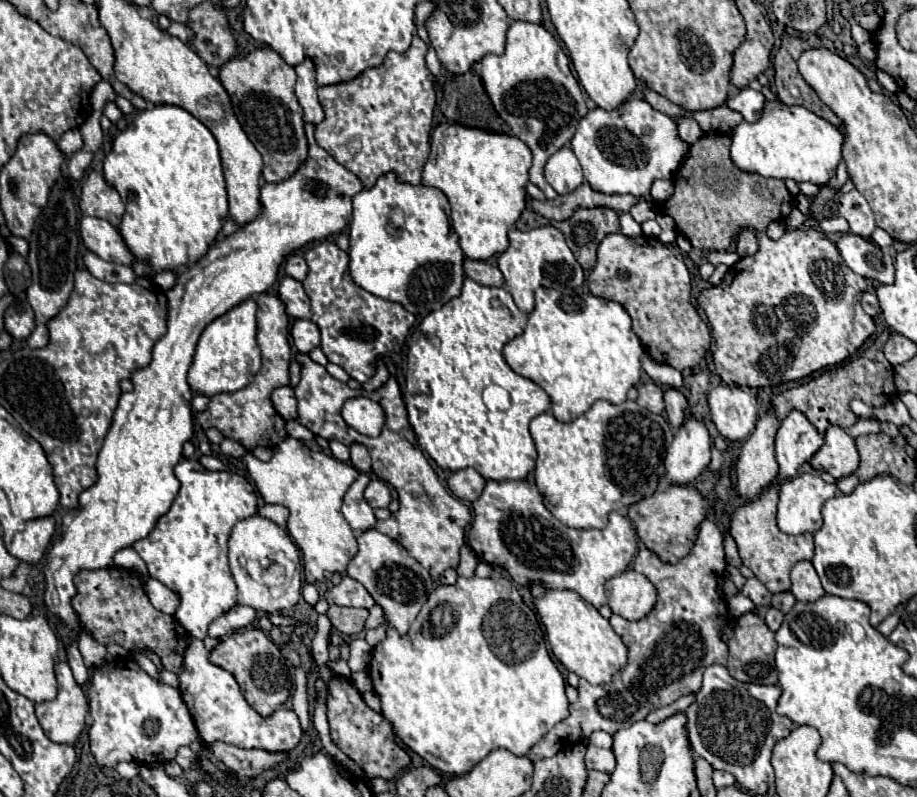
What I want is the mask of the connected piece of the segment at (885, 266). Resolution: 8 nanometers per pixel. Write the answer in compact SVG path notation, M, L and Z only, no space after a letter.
M842 234L836 248L850 270L864 278L872 278L880 284L890 284L894 280L894 262L876 244L868 242L858 234Z

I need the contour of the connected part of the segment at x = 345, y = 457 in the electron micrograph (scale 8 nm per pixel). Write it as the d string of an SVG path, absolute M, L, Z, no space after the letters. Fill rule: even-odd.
M330 442L330 450L332 450L332 454L334 454L338 460L350 462L350 448L348 448L346 444L342 444L342 442Z

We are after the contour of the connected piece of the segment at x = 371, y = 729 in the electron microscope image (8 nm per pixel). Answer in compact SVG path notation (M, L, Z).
M332 676L328 682L328 724L332 742L354 762L358 762L368 778L394 780L398 772L410 764L408 752L394 740L396 736L390 720L386 720L382 712L374 712L370 706L366 706L362 694L348 678Z

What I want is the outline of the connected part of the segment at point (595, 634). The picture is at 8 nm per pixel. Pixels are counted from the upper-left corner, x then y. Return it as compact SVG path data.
M548 590L536 600L538 616L546 628L546 636L556 660L560 660L568 672L576 672L590 684L608 684L616 672L626 666L628 648L614 632L612 624L586 600L572 590Z

